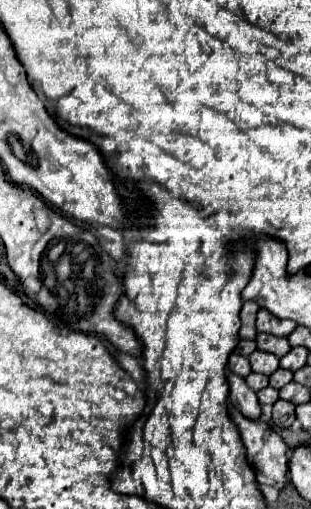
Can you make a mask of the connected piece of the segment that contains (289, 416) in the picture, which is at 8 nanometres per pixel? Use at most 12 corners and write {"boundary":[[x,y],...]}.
{"boundary":[[289,400],[273,404],[273,424],[289,428],[295,420],[295,406]]}

